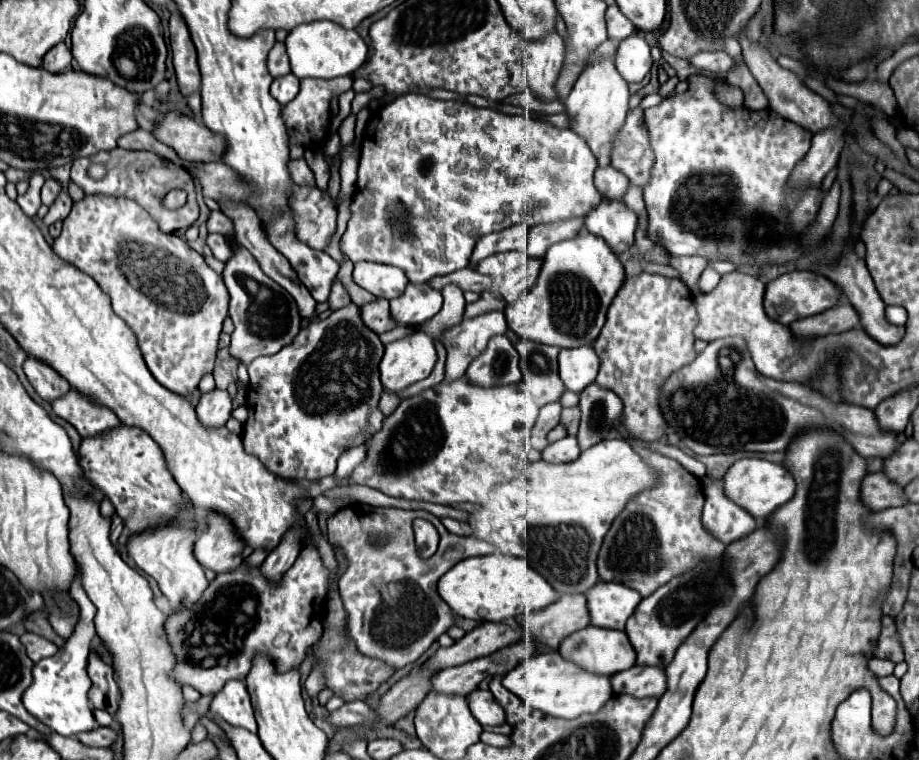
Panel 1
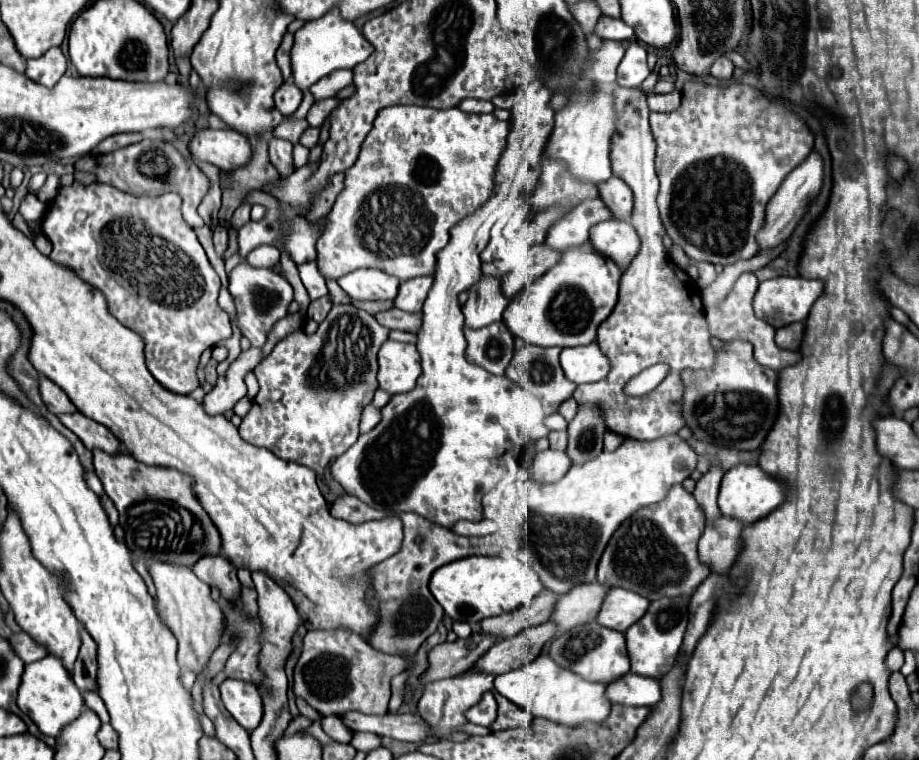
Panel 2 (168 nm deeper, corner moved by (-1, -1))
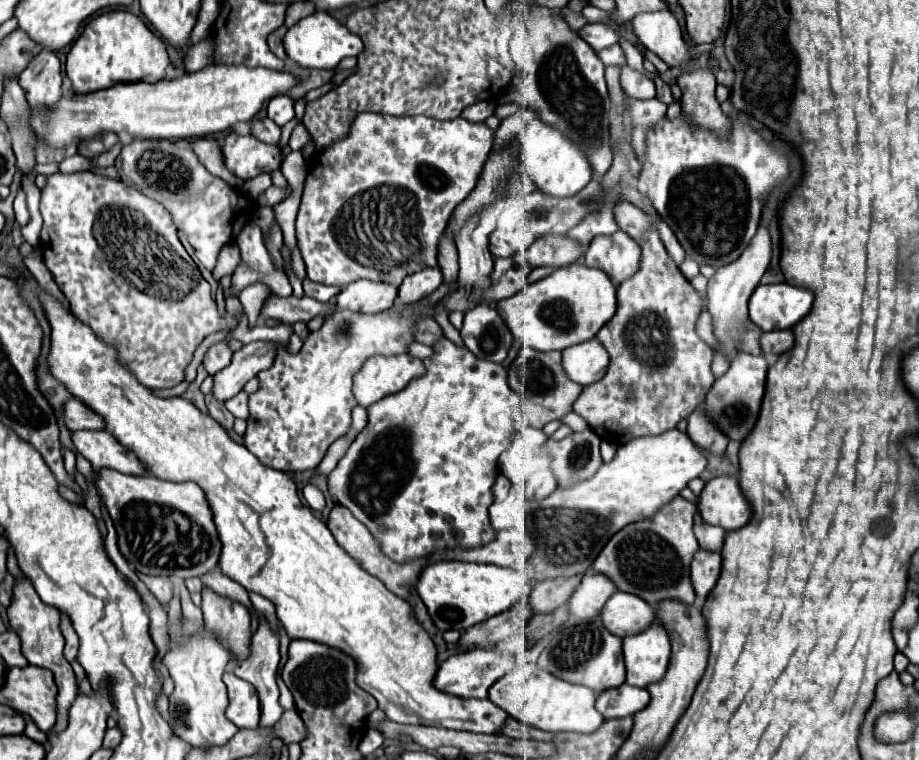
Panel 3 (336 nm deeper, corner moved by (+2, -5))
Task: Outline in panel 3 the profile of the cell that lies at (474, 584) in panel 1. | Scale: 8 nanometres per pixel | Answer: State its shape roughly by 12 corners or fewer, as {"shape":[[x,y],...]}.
{"shape":[[441,560],[417,582],[439,630],[475,626],[531,594],[495,564]]}

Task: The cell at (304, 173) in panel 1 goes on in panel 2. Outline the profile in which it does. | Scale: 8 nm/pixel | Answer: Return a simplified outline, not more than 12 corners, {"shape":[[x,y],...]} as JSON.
{"shape":[[282,138],[268,142],[270,162],[282,176],[292,174],[292,144]]}

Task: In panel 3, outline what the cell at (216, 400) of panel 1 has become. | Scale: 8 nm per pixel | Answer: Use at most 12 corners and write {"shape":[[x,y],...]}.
{"shape":[[251,342],[213,376],[215,400],[237,396],[273,366],[275,346]]}

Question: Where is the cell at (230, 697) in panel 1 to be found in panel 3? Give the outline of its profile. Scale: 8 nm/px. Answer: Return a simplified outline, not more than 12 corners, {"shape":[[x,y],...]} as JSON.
{"shape":[[225,672],[227,718],[257,728],[259,698],[253,684]]}

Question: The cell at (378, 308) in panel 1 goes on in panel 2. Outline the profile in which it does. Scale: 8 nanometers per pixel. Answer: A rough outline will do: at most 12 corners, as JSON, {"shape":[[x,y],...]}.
{"shape":[[398,308],[376,314],[390,330],[418,332],[422,312],[410,314]]}

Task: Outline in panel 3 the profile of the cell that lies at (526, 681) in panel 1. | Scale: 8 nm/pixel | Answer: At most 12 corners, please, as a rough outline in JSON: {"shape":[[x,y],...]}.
{"shape":[[517,666],[489,700],[545,732],[595,732],[591,688]]}

